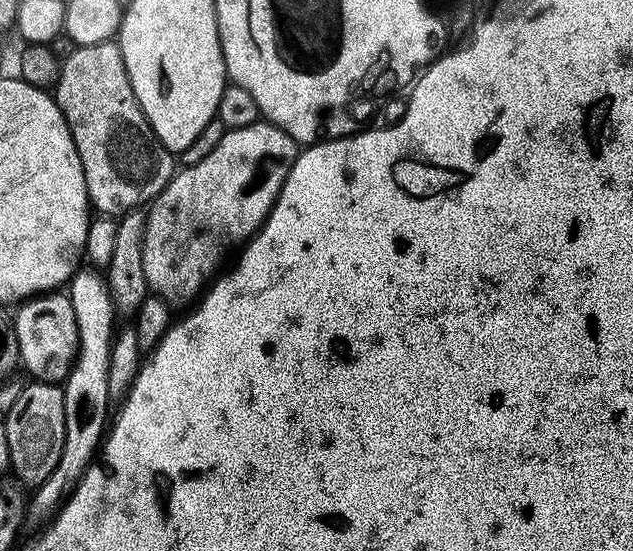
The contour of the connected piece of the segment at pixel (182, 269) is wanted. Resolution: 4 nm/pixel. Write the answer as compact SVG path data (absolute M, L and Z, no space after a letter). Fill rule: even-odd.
M269 122L232 128L221 134L223 136L203 160L175 171L168 186L164 186L164 190L148 208L142 247L146 287L171 306L182 304L185 300L193 301L215 279L216 273L223 267L222 259L258 233L262 223L270 216L272 206L300 151L295 140Z

